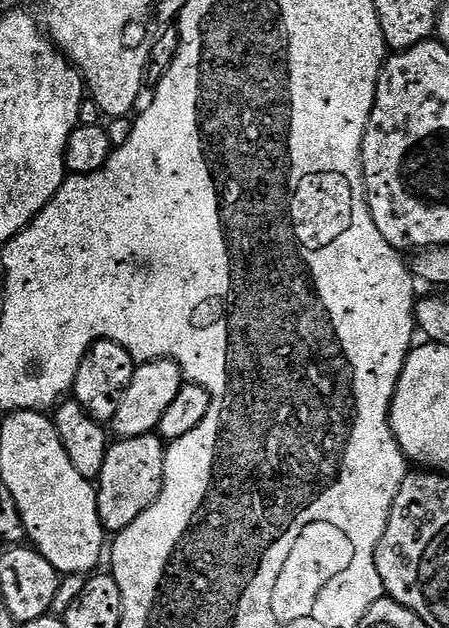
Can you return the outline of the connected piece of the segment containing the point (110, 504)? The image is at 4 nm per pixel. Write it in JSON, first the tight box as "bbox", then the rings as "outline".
{"bbox":[95,433,166,534],"outline":[[[156,433],[137,437],[121,437],[113,440],[106,451],[106,463],[102,463],[102,475],[95,482],[98,515],[109,534],[120,533],[138,519],[160,498],[164,486],[166,445]]]}

